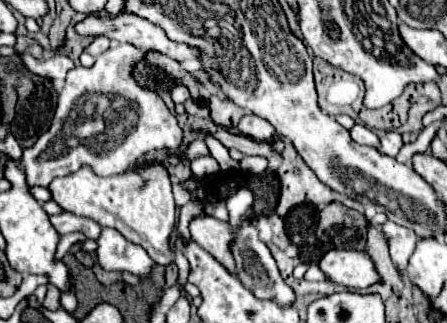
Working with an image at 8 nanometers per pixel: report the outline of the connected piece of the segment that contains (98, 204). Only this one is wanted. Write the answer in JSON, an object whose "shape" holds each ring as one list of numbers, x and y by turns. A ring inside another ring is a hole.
{"shape":[[150,162,144,164,140,170,124,172,110,178,96,176,88,166,82,166,74,174,54,178,48,190,52,194,52,200,62,210,72,212,76,216,88,216,100,226,116,228,124,238,142,246,160,266,172,262,170,234,176,222,176,204,168,172,160,162]]}

